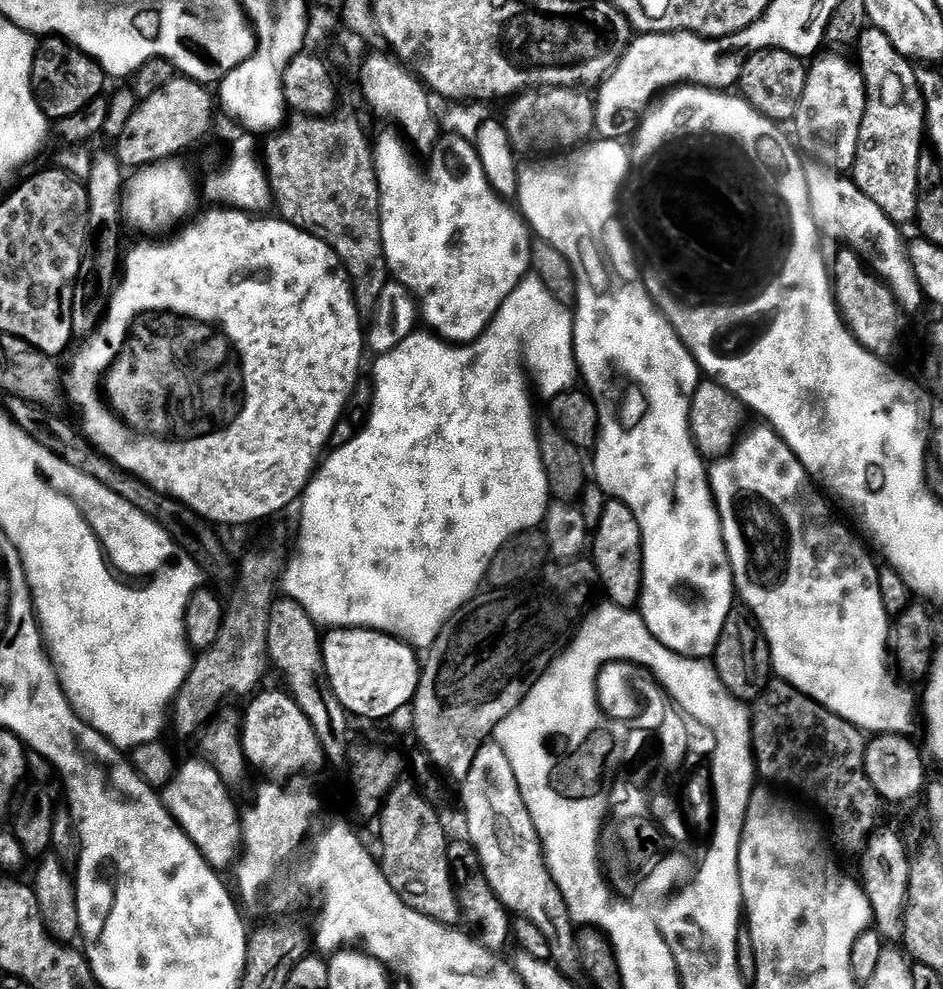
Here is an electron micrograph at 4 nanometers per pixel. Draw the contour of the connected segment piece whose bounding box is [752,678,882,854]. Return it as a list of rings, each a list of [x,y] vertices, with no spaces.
[[[769,680],[767,690],[754,702],[752,744],[759,775],[813,800],[828,815],[837,842],[855,854],[863,853],[881,827],[882,801],[866,770],[868,742],[869,737],[846,718],[826,710],[785,680]]]

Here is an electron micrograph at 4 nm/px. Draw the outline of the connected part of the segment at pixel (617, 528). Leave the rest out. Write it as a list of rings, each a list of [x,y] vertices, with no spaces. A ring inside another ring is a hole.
[[[613,499],[607,503],[600,516],[600,525],[594,528],[590,556],[600,575],[602,588],[608,591],[607,599],[619,608],[635,609],[644,591],[644,538],[640,533],[638,518],[634,518],[630,506]]]

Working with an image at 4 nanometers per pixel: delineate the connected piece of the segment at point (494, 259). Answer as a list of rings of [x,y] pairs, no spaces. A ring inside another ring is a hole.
[[[404,140],[398,144],[384,144],[384,148],[378,148],[380,149],[380,163],[376,165],[376,177],[380,183],[380,229],[382,230],[384,261],[388,264],[391,279],[408,289],[418,301],[419,307],[422,309],[423,323],[425,320],[429,324],[425,325],[435,335],[454,344],[470,344],[488,329],[489,324],[495,319],[500,308],[506,302],[506,298],[510,298],[510,294],[520,285],[521,280],[529,275],[532,267],[533,245],[531,243],[511,244],[512,235],[516,232],[517,213],[515,211],[512,213],[504,205],[507,203],[492,188],[486,172],[482,169],[480,156],[473,147],[465,147],[464,156],[462,152],[462,154],[457,154],[452,160],[436,160],[436,168],[431,168],[432,180],[424,180],[424,175],[420,176],[422,169],[418,172],[412,172],[412,168],[408,168],[408,160],[404,160],[404,156],[400,156],[400,146],[403,143]]]

